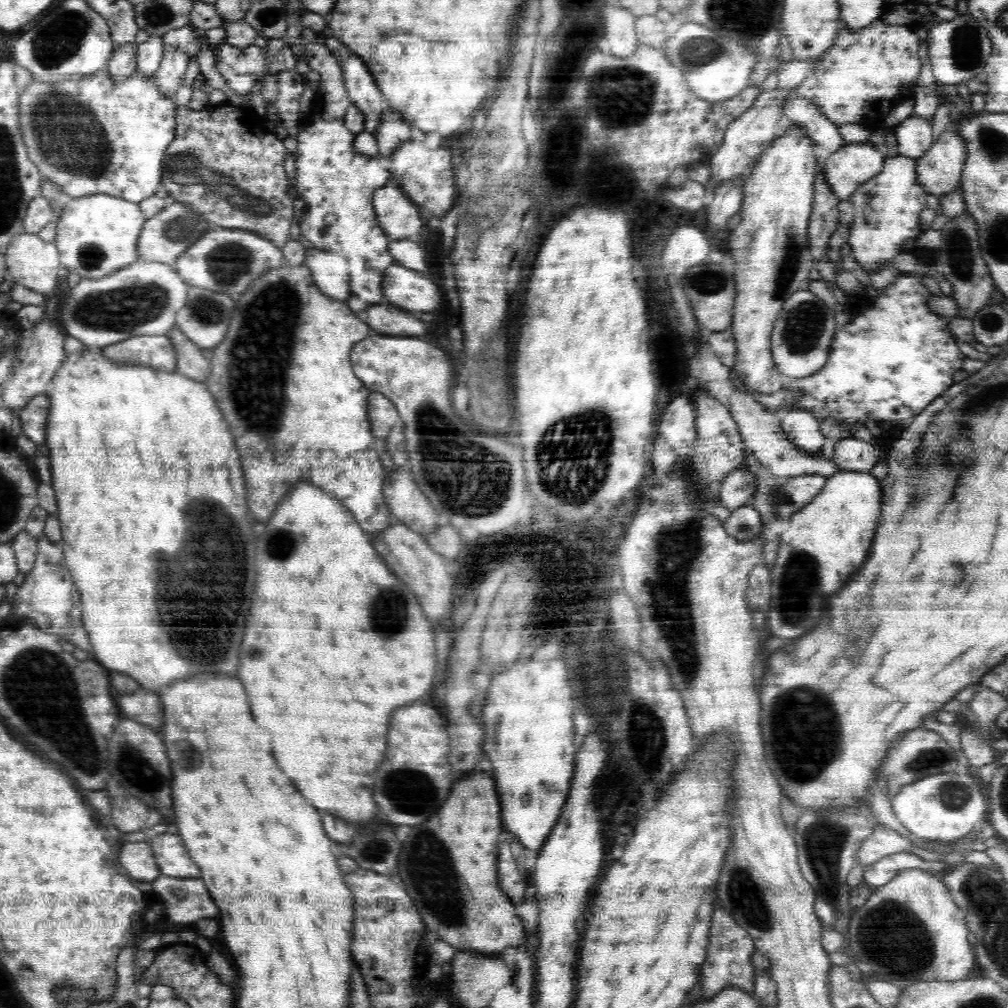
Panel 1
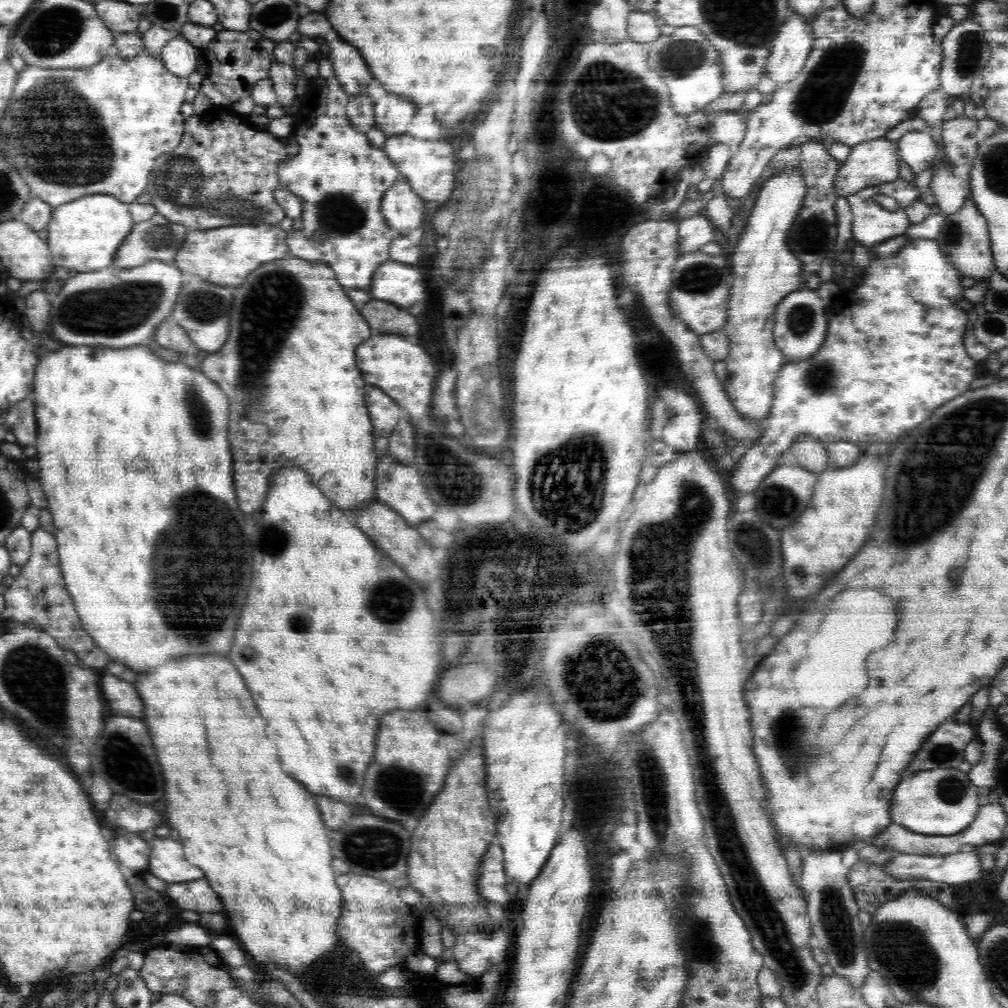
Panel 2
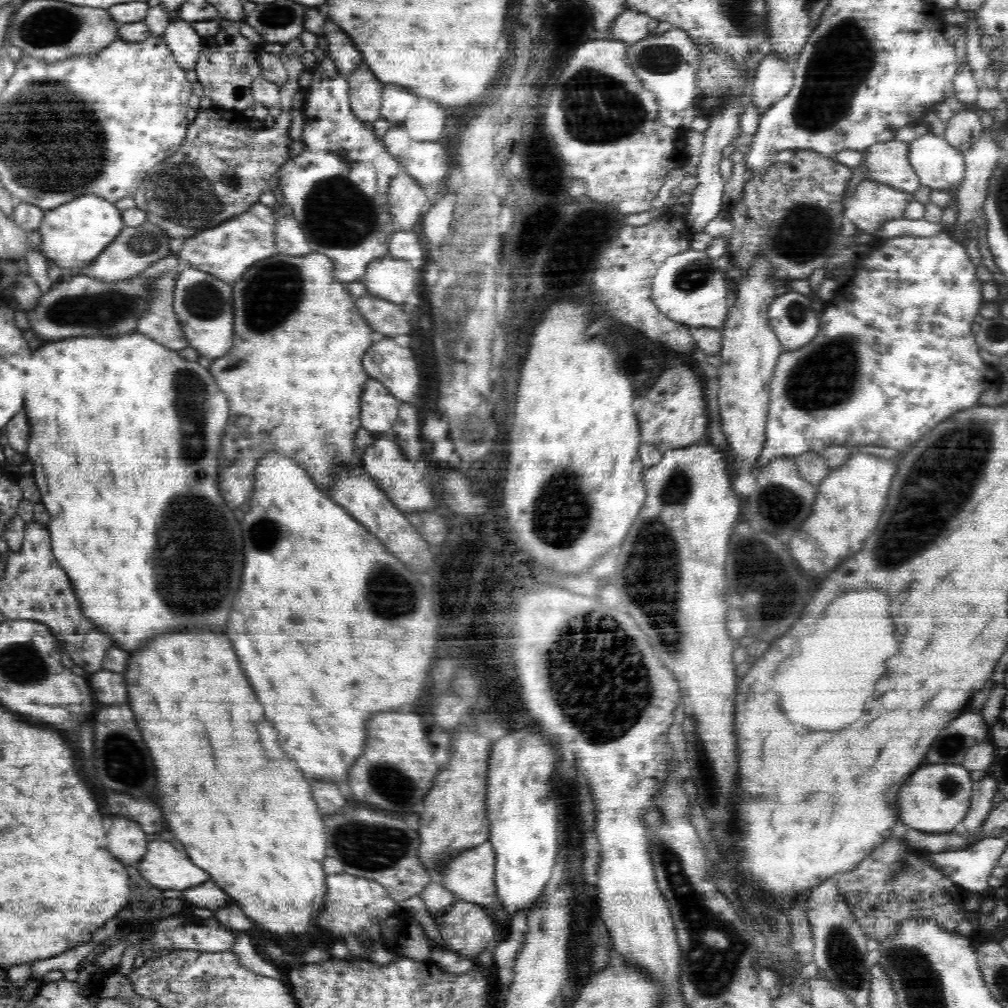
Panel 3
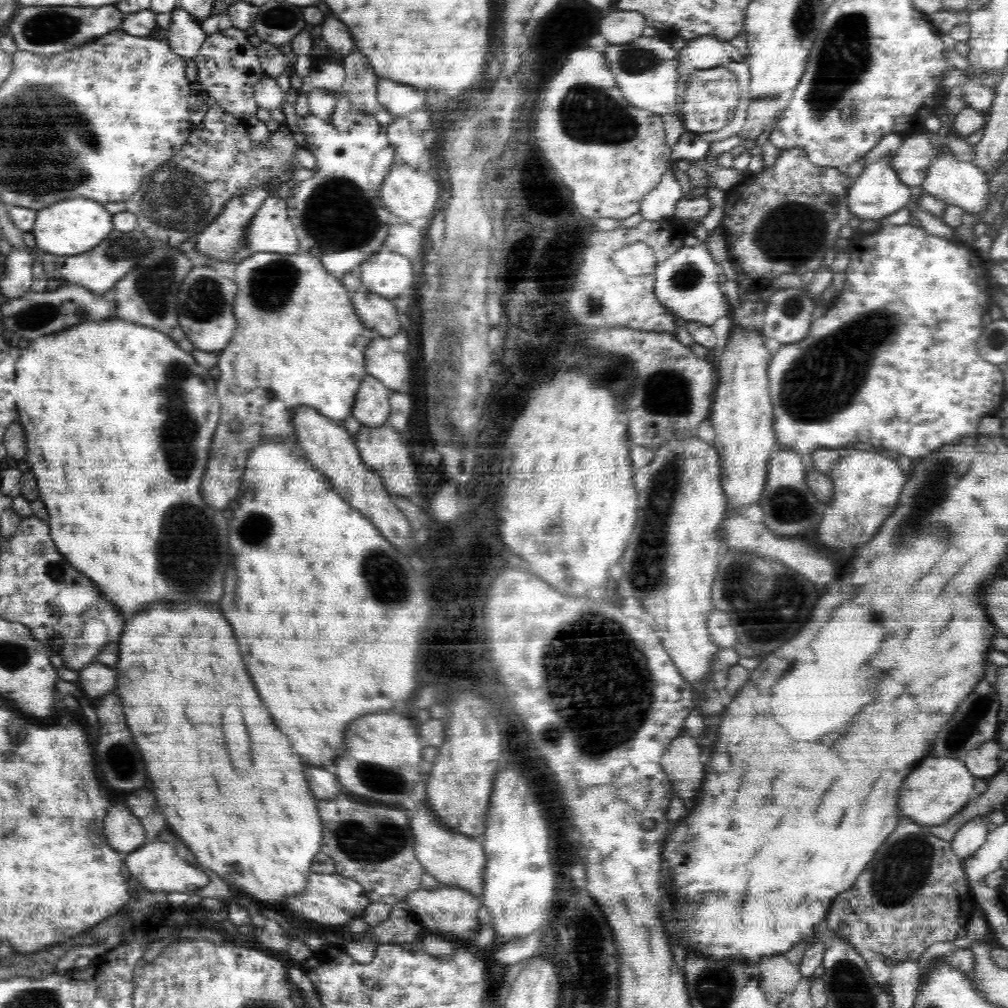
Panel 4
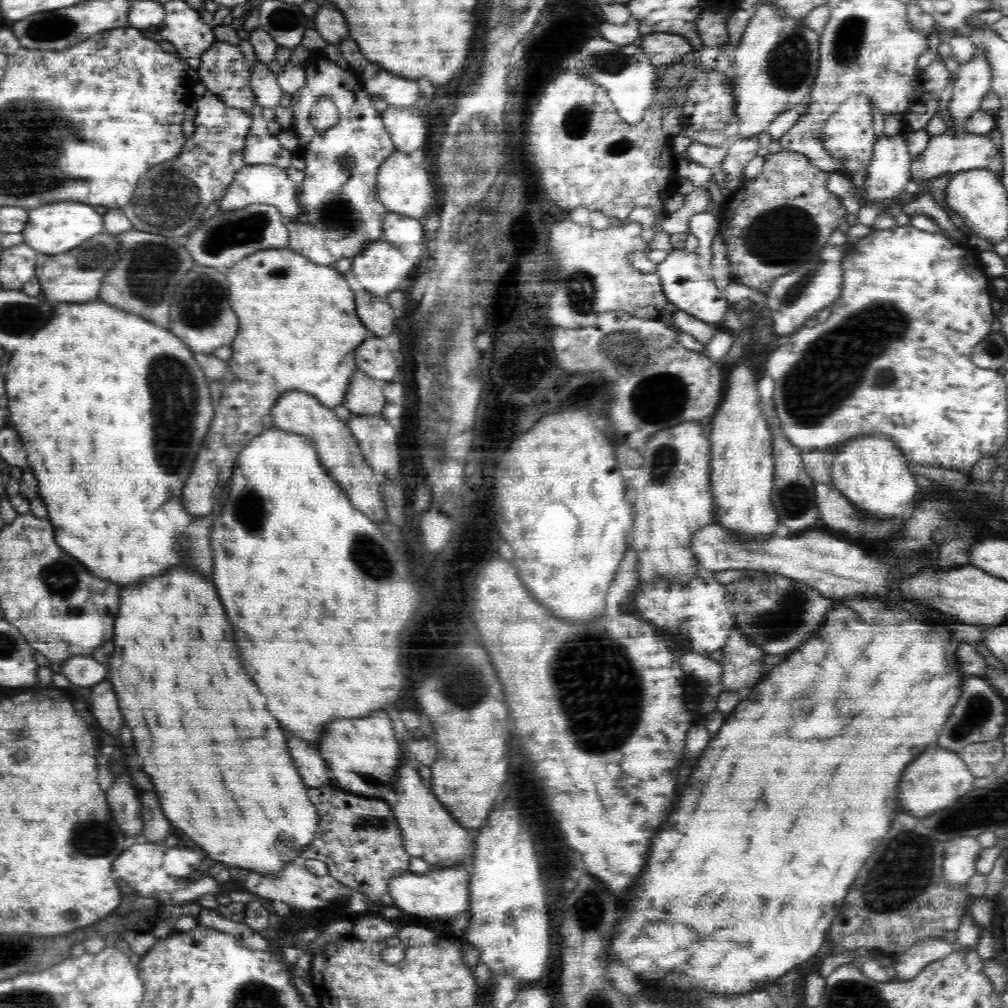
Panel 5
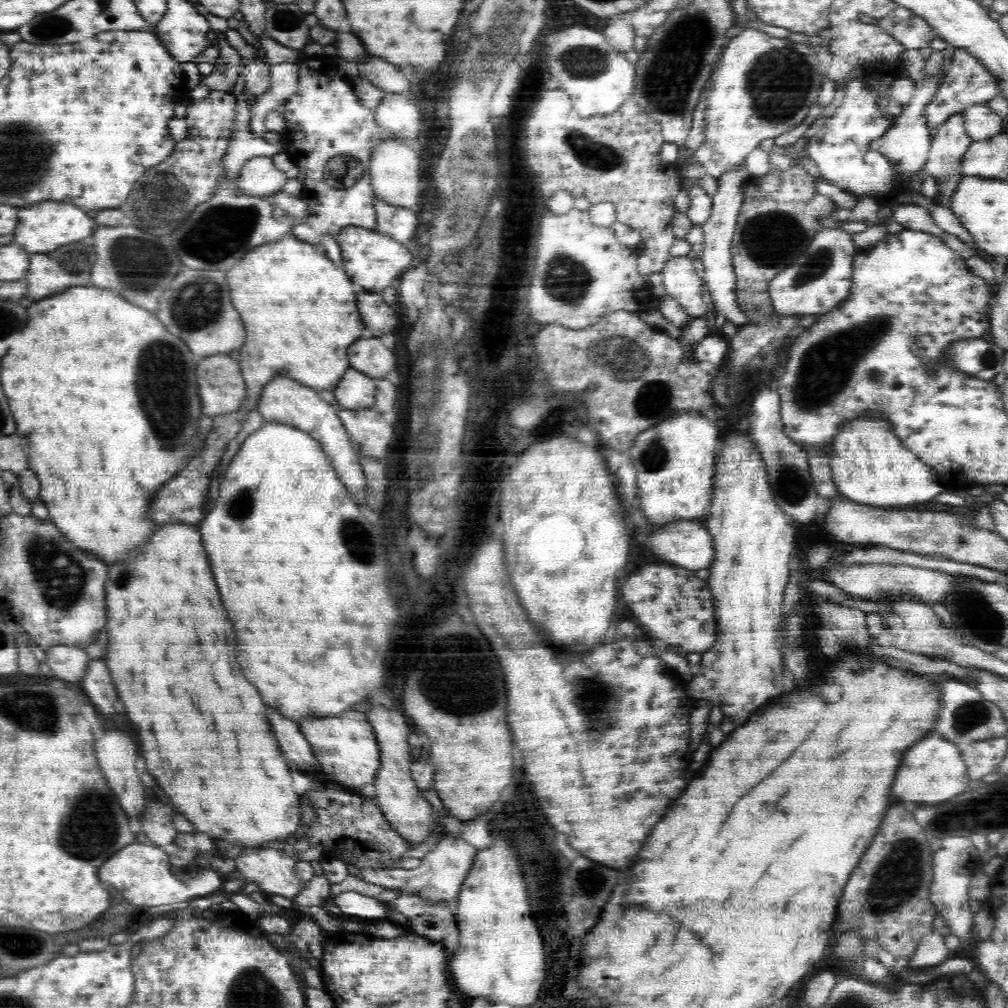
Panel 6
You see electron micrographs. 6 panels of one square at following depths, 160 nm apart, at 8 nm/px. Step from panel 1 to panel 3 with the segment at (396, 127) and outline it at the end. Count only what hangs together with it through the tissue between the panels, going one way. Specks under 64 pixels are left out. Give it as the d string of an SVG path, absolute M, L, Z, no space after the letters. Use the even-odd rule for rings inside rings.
M386 85L382 93L380 116L392 125L402 124L417 100L418 97L410 94L406 88Z

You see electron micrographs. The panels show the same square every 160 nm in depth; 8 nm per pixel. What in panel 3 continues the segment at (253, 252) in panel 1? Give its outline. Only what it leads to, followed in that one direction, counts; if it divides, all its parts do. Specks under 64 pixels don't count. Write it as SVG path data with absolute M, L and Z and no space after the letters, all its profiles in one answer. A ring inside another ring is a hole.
M258 201L242 214L229 218L212 230L203 230L201 233L184 239L178 257L186 260L197 270L218 276L225 282L240 280L242 274L249 270L250 266L279 252L273 239L276 223L272 209Z

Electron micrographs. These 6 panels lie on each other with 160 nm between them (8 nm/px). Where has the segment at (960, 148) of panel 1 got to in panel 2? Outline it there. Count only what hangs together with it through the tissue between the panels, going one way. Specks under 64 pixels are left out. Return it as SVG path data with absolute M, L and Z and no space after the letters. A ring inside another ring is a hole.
M962 116L946 121L942 126L942 142L944 142L946 158L953 166L972 164L978 152L978 120Z

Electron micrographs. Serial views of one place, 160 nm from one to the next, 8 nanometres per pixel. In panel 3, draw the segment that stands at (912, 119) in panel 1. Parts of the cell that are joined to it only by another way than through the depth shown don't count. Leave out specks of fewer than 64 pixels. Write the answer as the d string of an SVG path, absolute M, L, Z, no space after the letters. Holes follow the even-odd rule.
M930 132L908 143L908 159L921 184L931 190L956 191L966 172L965 155L944 136Z

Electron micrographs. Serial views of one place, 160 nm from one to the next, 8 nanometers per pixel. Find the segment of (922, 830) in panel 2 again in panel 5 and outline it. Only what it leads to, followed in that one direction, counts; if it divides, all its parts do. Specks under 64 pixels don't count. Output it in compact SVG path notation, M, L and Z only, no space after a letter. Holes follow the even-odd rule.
M926 750L922 752L906 770L902 772L902 780L898 786L898 800L904 811L914 816L928 816L936 810L944 810L952 806L964 794L974 790L975 777L956 752L950 750Z

